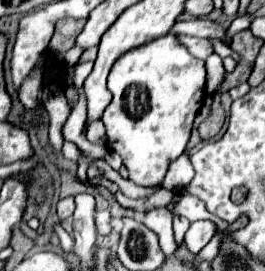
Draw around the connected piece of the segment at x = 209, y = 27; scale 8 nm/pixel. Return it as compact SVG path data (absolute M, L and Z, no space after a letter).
M205 16L191 18L191 20L177 20L173 24L173 32L197 36L197 38L219 38L219 40L225 38L225 28L219 22L209 20Z

